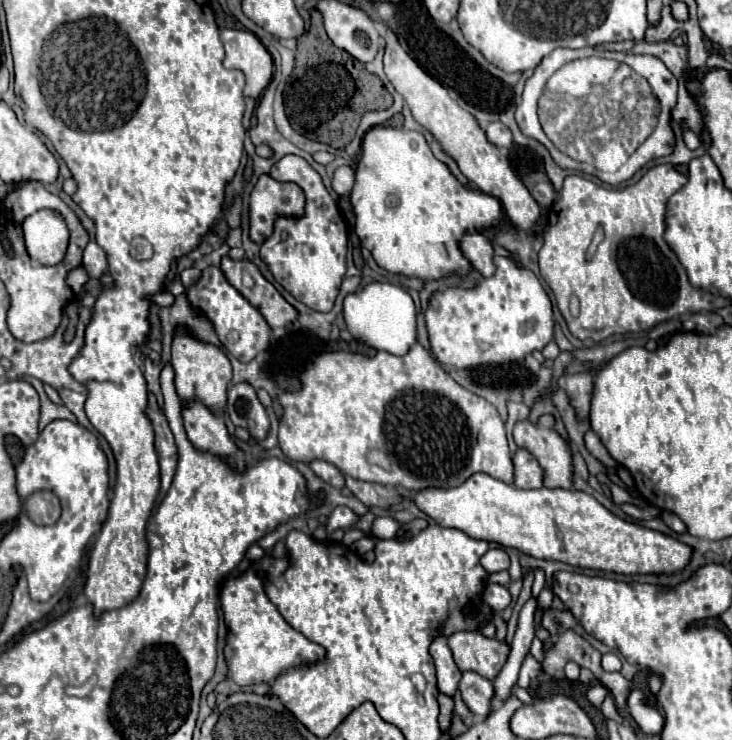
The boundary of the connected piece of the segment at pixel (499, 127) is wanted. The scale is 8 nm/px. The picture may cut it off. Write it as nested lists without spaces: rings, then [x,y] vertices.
[[[491,122],[487,128],[485,128],[485,134],[487,134],[487,140],[491,144],[511,144],[513,138],[511,138],[511,130],[507,126],[503,126],[501,122]]]

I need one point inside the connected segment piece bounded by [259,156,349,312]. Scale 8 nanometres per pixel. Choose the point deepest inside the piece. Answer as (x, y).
(306, 255)

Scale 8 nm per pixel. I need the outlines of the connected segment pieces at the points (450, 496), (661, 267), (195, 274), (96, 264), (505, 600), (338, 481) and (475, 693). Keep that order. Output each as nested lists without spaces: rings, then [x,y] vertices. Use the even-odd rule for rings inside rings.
[[[473,474],[455,488],[423,488],[411,500],[439,526],[463,530],[475,540],[515,548],[533,558],[559,560],[579,568],[595,568],[617,574],[671,574],[681,570],[691,550],[675,538],[623,520],[609,512],[591,494],[565,488],[521,490],[489,474]]]
[[[659,164],[651,168],[637,184],[627,186],[623,190],[607,190],[581,176],[569,176],[565,180],[561,194],[549,212],[549,226],[543,236],[543,248],[539,250],[539,268],[543,280],[549,284],[557,300],[557,306],[567,322],[569,332],[575,338],[601,342],[613,334],[645,332],[651,330],[655,324],[671,320],[675,316],[715,308],[715,296],[697,290],[687,282],[683,266],[679,266],[679,260],[663,242],[665,204],[685,182],[687,178],[671,164]],[[599,226],[603,228],[605,238],[595,248],[595,252],[589,254],[589,246]],[[573,294],[579,298],[581,304],[577,318],[573,318],[569,312],[569,300]]]
[[[187,268],[187,270],[183,270],[183,272],[179,274],[181,284],[183,284],[185,288],[191,288],[191,286],[199,280],[199,274],[201,274],[201,270],[197,270],[197,268]]]
[[[91,240],[83,252],[83,268],[87,270],[89,278],[101,278],[107,272],[107,256],[95,240]]]
[[[489,584],[489,586],[485,586],[485,590],[481,592],[481,600],[483,600],[489,608],[501,612],[501,610],[505,610],[505,608],[511,604],[511,594],[509,594],[507,586]]]
[[[311,460],[311,462],[309,462],[309,468],[311,468],[321,480],[325,480],[325,482],[337,486],[337,488],[343,488],[343,486],[345,486],[343,476],[341,476],[341,472],[339,472],[335,466],[331,466],[331,464],[323,462],[323,460]]]
[[[463,672],[463,678],[459,682],[459,692],[467,708],[477,716],[487,716],[491,710],[491,698],[493,698],[493,682],[475,674],[475,672]]]

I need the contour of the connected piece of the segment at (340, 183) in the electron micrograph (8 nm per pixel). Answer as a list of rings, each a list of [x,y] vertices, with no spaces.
[[[341,166],[341,168],[335,170],[333,190],[335,190],[339,196],[349,196],[349,194],[351,194],[351,188],[353,188],[353,182],[355,182],[355,172],[353,172],[353,168]]]

